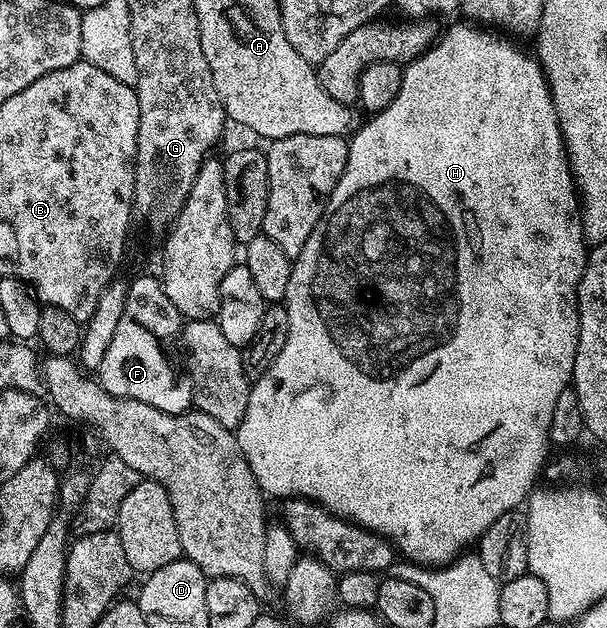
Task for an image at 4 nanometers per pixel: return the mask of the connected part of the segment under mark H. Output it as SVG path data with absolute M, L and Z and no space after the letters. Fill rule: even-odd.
M474 23L454 25L446 34L439 36L429 48L419 53L413 61L403 68L400 91L388 107L369 118L370 122L359 124L356 132L349 138L350 154L346 160L346 170L340 175L336 187L326 198L322 207L322 217L316 223L312 235L304 243L304 247L293 258L288 279L288 291L284 302L288 311L288 335L284 339L284 347L276 359L261 374L259 381L255 380L250 387L248 407L244 407L244 419L236 430L238 446L256 479L263 494L281 499L302 497L306 501L315 501L323 505L330 513L337 517L344 517L363 525L387 537L399 554L402 553L407 562L437 567L449 563L463 552L465 545L473 546L484 531L500 515L517 510L529 498L535 488L534 480L538 472L547 464L546 452L552 449L550 444L550 424L552 411L556 407L556 399L565 389L571 388L574 376L574 360L578 354L578 284L586 270L588 256L588 242L582 235L582 218L580 216L580 198L570 172L570 163L566 156L566 147L562 144L562 132L558 127L558 116L554 111L554 101L550 98L550 87L546 84L546 75L538 63L537 56L517 49L510 41L498 41L499 34L486 27L479 27Z

